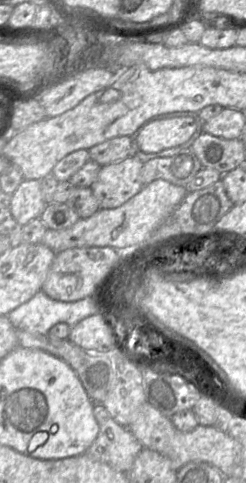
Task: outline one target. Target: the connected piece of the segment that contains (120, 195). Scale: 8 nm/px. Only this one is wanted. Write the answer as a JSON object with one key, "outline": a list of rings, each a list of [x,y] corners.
{"outline":[[[127,157],[101,167],[97,179],[90,186],[100,208],[117,208],[142,190],[141,161]]]}

